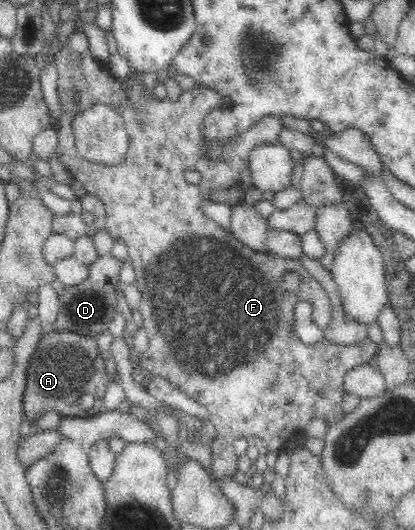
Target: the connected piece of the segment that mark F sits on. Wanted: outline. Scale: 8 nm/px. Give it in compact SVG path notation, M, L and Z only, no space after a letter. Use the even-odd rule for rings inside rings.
M70 32L65 34L62 45L63 51L75 51L75 54L81 56L80 65L76 71L70 73L58 73L57 82L57 95L61 104L61 115L60 115L60 127L57 131L58 135L58 146L56 147L57 159L61 162L61 165L71 173L74 179L79 181L83 185L87 194L93 194L97 196L103 203L106 213L105 229L109 234L117 241L123 240L128 248L128 256L132 262L133 268L136 274L136 285L139 289L141 296L140 313L142 315L142 328L145 329L149 340L148 348L145 353L140 357L140 365L143 365L143 369L148 375L161 377L167 380L175 389L178 389L181 393L185 394L187 398L203 405L210 413L209 421L214 424L217 431L216 438L211 439L211 474L219 479L232 479L233 474L237 467L238 456L235 454L233 443L237 439L254 439L260 437L263 441L264 447L271 453L279 453L283 447L283 443L293 437L293 435L299 433L299 431L305 429L306 425L317 418L325 418L329 425L333 425L343 419L346 414L343 412L342 399L347 393L344 389L344 377L354 368L361 363L367 363L377 351L377 344L371 341L368 337L363 342L355 345L335 345L334 343L319 343L315 345L305 345L295 333L295 315L294 310L299 301L309 301L313 305L313 320L318 327L325 329L328 323L331 321L331 299L325 294L325 290L317 284L317 281L313 280L309 276L309 272L303 268L301 259L283 259L277 258L275 255L268 254L265 251L255 252L253 249L246 247L241 241L237 240L237 237L233 236L230 230L225 230L219 226L216 221L213 221L210 217L207 217L201 211L201 202L204 202L206 195L210 194L213 190L219 188L228 188L229 186L240 186L241 171L248 166L249 154L253 151L254 147L265 145L265 144L279 144L279 135L281 135L281 129L283 129L282 118L263 118L259 123L256 123L254 127L249 130L244 137L235 137L233 140L227 141L226 145L222 147L222 158L215 160L215 158L207 158L205 156L205 146L203 146L203 121L207 115L211 114L216 107L222 102L222 97L214 90L208 87L197 86L191 90L183 91L179 99L176 102L167 100L157 100L152 96L152 92L147 90L142 83L134 79L127 79L127 81L119 81L115 79L105 68L103 62L93 57L89 50L89 42L85 32ZM126 86L129 86L129 93L125 92ZM98 104L108 105L112 107L119 115L121 115L124 121L124 126L128 131L128 148L125 153L125 157L121 163L117 165L97 165L91 163L86 159L83 159L77 151L76 144L74 143L74 133L70 126L73 116L81 113L84 109ZM189 169L194 169L197 173L200 173L200 179L197 184L187 182L185 179L185 173ZM298 272L301 278L302 285L304 288L298 292L292 294L286 288L280 285L282 276L284 273Z

